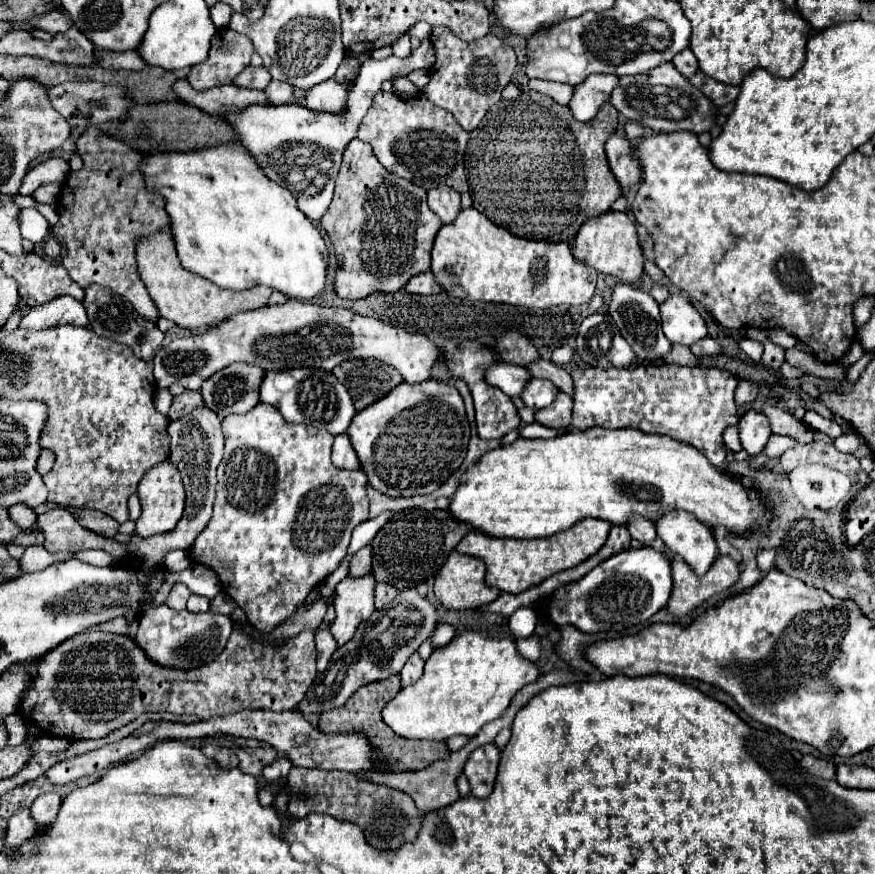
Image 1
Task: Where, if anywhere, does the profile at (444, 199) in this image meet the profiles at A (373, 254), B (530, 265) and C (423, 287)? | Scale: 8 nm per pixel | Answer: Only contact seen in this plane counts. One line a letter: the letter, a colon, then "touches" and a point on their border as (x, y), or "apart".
A: touches (431, 209)
B: touches (455, 218)
C: apart

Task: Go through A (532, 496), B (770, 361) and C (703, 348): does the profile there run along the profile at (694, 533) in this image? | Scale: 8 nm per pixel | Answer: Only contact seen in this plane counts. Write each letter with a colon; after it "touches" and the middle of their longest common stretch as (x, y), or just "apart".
A: touches (687, 512)
B: apart
C: apart

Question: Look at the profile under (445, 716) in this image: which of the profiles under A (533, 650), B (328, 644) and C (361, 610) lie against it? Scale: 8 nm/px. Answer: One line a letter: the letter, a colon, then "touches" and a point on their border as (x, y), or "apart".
A: touches (519, 654)
B: apart
C: apart

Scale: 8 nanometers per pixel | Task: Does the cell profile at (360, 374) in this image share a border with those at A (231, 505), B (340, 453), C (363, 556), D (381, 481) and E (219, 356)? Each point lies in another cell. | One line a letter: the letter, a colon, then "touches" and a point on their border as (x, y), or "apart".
A: apart
B: apart
C: apart
D: touches (380, 398)
E: touches (372, 359)

